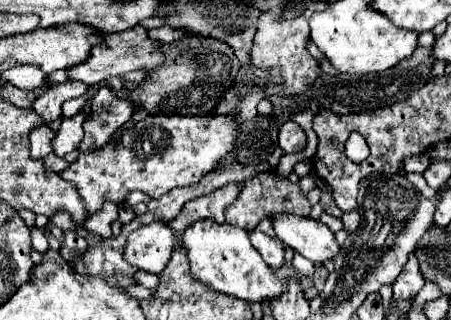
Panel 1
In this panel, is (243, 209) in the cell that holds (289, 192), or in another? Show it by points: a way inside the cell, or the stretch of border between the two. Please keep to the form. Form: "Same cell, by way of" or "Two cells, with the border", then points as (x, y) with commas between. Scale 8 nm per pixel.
Same cell, by way of (267, 203)

